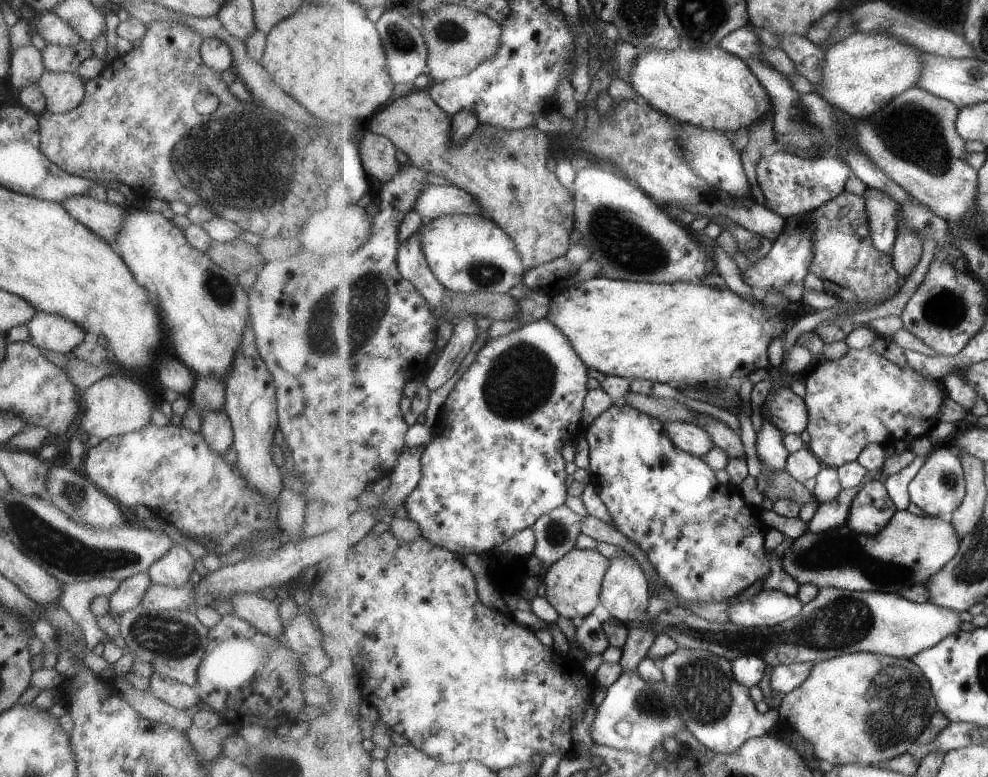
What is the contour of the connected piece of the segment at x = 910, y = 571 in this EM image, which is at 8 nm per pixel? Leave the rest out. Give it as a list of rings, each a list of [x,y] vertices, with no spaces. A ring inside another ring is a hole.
[[[905,509],[898,511],[878,535],[856,532],[850,525],[825,533],[806,532],[787,550],[784,560],[800,584],[902,593],[911,586],[928,584],[929,579],[955,560],[960,549],[961,538],[950,517],[917,516]]]

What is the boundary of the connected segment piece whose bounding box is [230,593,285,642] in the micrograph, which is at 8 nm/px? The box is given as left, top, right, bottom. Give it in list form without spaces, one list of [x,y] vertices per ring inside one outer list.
[[[238,593],[230,601],[234,605],[234,615],[253,624],[270,638],[285,642],[284,625],[278,613],[277,600],[269,601],[256,593]]]

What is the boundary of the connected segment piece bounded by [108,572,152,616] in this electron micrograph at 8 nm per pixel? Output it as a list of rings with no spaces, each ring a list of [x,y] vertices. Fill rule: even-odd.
[[[147,572],[138,573],[123,580],[119,584],[118,590],[108,597],[110,614],[120,616],[136,608],[142,602],[144,593],[147,592],[151,584],[152,582]]]

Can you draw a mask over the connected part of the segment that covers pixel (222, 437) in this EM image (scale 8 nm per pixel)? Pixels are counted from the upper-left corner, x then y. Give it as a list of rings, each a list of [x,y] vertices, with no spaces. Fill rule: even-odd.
[[[223,408],[203,412],[201,433],[218,454],[223,455],[233,445],[233,426]]]

